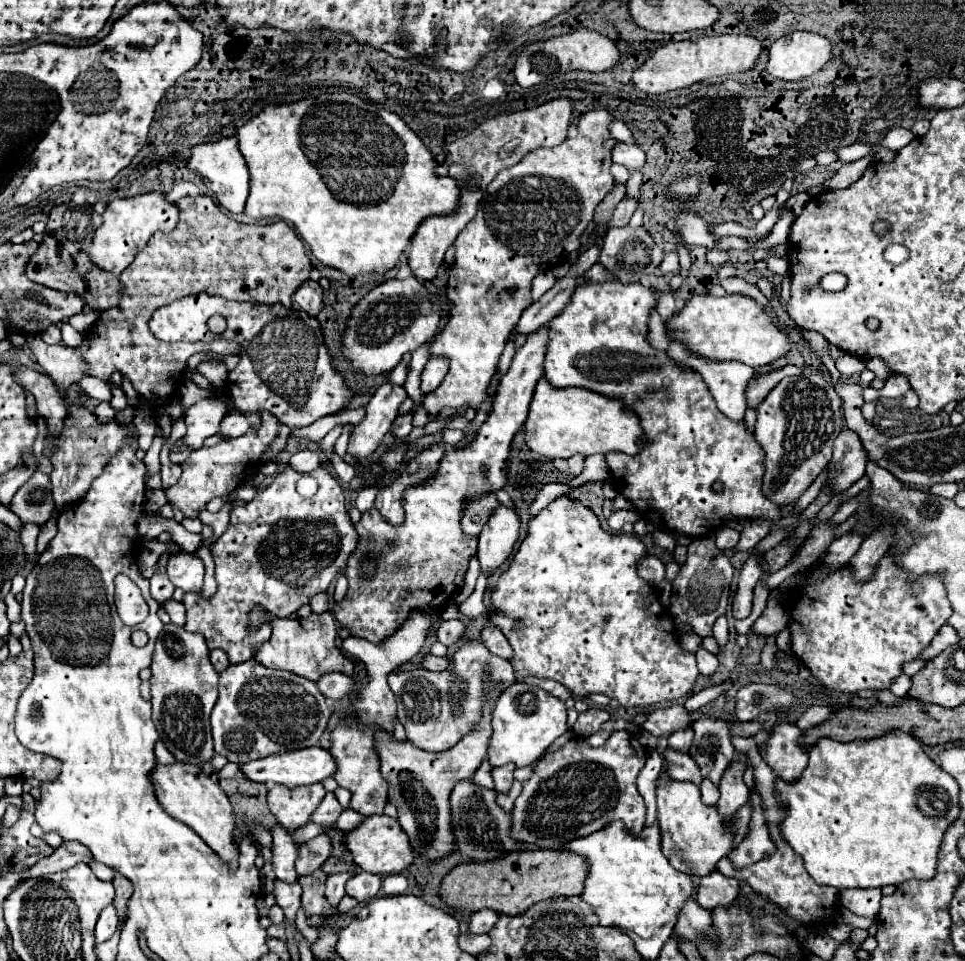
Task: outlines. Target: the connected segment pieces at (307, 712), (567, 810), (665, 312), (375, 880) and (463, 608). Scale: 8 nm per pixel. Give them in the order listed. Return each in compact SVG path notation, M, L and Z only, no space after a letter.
M253 659L245 663L229 665L223 673L219 673L219 699L211 713L215 753L227 757L231 763L243 765L259 757L313 747L319 745L319 739L327 729L329 717L331 717L331 709L315 681L309 681L305 677L299 677L283 669L269 669Z
M615 731L601 747L589 747L583 739L577 737L571 739L559 751L541 757L533 777L523 783L523 791L513 807L515 833L519 833L523 841L537 845L539 849L555 849L557 845L567 843L575 837L585 837L597 829L603 829L617 819L621 819L631 833L641 833L645 823L645 803L637 791L637 775L645 767L645 763L645 747L639 743L637 735L629 731Z
M668 292L660 294L658 299L657 312L661 316L663 323L666 324L676 313L675 299L673 295Z
M359 871L355 873L349 881L347 881L347 895L355 897L357 901L369 901L373 899L381 889L381 877L379 875L373 875L373 873L365 873L365 871Z
M481 573L479 575L477 587L475 587L473 595L459 605L459 613L461 615L467 615L467 617L481 617L481 615L485 615L487 607L483 603L483 593L485 593L485 587L487 587L487 579L489 579L487 573Z

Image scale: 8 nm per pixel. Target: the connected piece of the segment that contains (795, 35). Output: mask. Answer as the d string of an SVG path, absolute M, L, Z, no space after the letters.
M793 31L785 37L779 37L767 51L769 51L769 59L765 63L765 71L785 81L809 77L831 59L831 43L825 37L817 33L809 33L809 31Z

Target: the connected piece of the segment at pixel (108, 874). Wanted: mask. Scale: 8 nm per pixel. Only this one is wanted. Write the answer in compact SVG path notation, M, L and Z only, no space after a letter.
M94 859L89 863L93 873L103 881L112 881L114 877L114 870L107 867L101 862L96 862Z

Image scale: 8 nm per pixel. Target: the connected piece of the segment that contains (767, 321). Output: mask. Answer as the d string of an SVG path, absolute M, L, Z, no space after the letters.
M697 295L689 299L685 307L669 321L667 329L671 337L685 343L701 357L717 361L735 359L749 367L769 365L775 359L785 357L791 349L789 335L779 329L765 307L761 307L747 295Z

